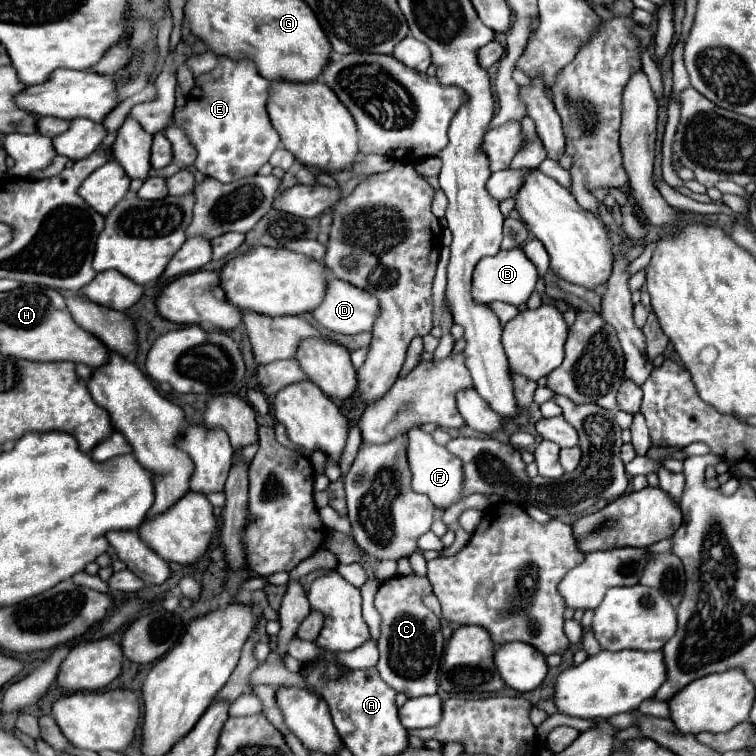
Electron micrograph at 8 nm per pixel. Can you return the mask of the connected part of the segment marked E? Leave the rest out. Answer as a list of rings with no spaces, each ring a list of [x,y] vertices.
[[[222,56],[214,70],[196,76],[194,88],[190,90],[186,104],[174,110],[174,124],[186,132],[188,140],[198,152],[194,162],[196,170],[220,182],[236,182],[240,178],[258,174],[258,170],[270,160],[272,152],[280,146],[280,136],[270,124],[268,110],[266,110],[270,86],[272,82],[268,82],[258,74],[256,64],[252,64],[250,60],[234,60],[228,56]]]

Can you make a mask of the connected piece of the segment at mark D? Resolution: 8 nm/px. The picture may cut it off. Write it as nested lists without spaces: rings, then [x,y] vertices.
[[[328,276],[322,304],[310,310],[312,318],[324,328],[340,334],[358,334],[372,330],[378,316],[378,302],[360,288]]]

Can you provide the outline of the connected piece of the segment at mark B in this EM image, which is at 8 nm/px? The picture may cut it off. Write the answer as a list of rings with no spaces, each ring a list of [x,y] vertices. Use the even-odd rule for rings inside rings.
[[[512,248],[512,250],[500,250],[496,256],[490,258],[482,258],[476,268],[474,268],[474,276],[472,276],[472,298],[480,304],[490,304],[494,300],[506,302],[506,304],[524,304],[538,280],[538,272],[536,266],[524,256],[524,252],[520,248]]]

